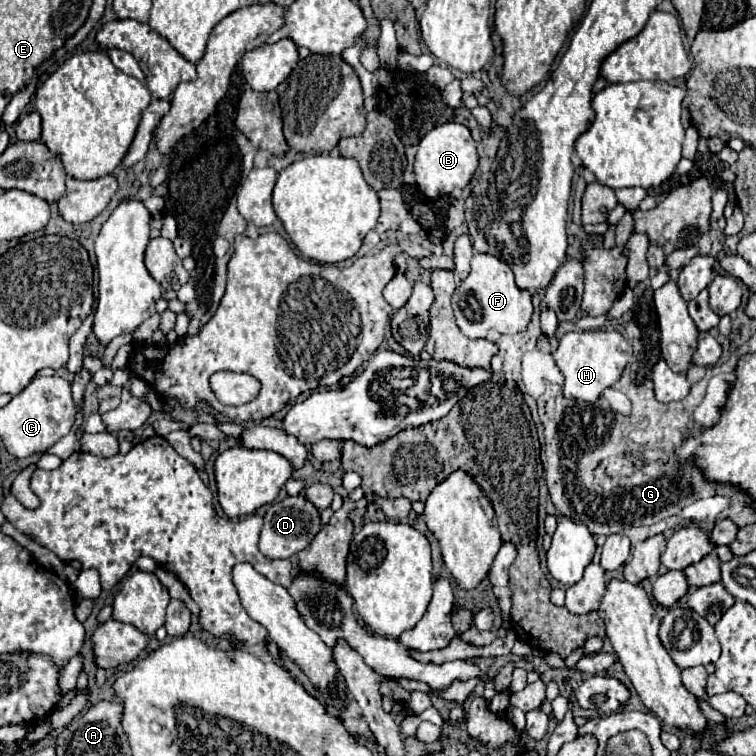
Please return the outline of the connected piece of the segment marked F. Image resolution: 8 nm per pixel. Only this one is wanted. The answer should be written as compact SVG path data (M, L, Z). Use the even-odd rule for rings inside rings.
M475 253L471 273L459 283L453 293L453 311L459 329L471 339L487 339L489 335L515 335L523 333L533 315L531 293L515 285L513 273L507 263L493 255Z

